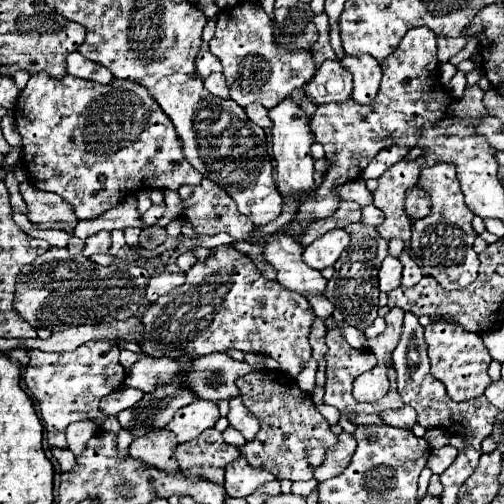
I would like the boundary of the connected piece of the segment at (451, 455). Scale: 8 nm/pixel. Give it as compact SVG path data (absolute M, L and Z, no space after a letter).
M445 446L445 448L433 450L431 456L429 456L429 462L427 462L427 468L433 474L441 474L443 470L447 470L453 464L455 456L457 456L457 448L453 448L453 446Z

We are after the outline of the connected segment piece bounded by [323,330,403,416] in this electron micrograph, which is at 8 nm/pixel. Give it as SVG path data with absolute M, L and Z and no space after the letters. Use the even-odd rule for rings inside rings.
M329 330L327 332L327 354L325 354L325 362L327 362L327 382L325 382L325 396L323 396L323 402L329 404L329 406L335 406L339 408L341 412L345 412L347 416L355 414L355 412L363 412L363 414L379 414L383 410L397 410L403 406L401 402L401 396L397 394L397 384L395 384L395 368L391 366L387 376L391 380L391 388L389 392L377 400L377 402L357 402L353 396L351 396L351 386L353 386L353 380L363 374L365 370L371 370L375 364L377 364L377 358L371 354L371 352L365 352L365 350L355 350L347 344L347 340L341 336L339 330Z

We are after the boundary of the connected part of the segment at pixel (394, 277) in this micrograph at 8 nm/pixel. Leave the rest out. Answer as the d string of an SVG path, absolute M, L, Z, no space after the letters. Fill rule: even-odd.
M387 256L383 260L381 270L379 270L379 290L381 292L395 290L401 284L401 272L403 272L401 262L397 258L393 258L393 256Z

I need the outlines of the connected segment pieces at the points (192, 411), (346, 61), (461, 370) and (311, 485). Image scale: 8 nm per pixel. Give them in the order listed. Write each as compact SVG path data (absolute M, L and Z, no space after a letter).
M195 400L173 416L173 420L167 424L167 430L171 430L179 442L189 442L197 438L203 430L213 428L217 420L219 408L215 402Z
M369 54L363 56L343 56L341 66L353 74L353 98L361 104L369 104L379 90L381 66Z
M437 322L437 324L429 324L425 328L425 342L427 342L429 360L431 360L431 374L439 382L445 384L447 394L455 402L471 400L485 392L485 388L491 382L491 378L487 374L491 356L479 334L471 334L471 332L463 330L463 326L459 326L459 324Z
M311 478L311 480L307 480L307 482L293 482L293 490L291 490L291 492L297 494L297 496L307 498L315 488L317 488L317 480Z

